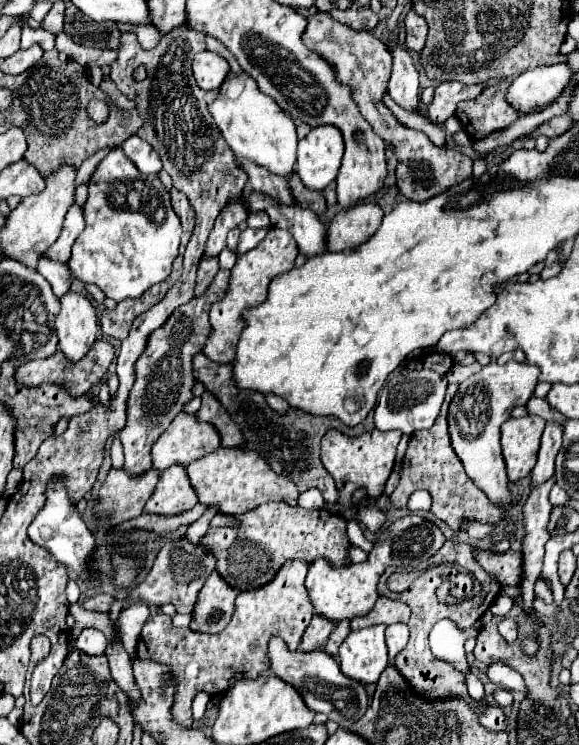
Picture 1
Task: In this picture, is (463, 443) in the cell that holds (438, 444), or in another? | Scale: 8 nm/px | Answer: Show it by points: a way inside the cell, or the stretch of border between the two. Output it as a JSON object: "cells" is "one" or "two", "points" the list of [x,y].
{"cells":"two","points":[[458,389],[452,402],[449,404],[447,414],[450,445],[453,447],[458,459],[462,462],[468,477],[486,493]]}

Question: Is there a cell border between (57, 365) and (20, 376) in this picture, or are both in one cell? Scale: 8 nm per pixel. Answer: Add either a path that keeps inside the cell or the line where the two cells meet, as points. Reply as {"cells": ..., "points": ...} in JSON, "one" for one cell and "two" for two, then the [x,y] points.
{"cells":"one","points":[[30,368]]}

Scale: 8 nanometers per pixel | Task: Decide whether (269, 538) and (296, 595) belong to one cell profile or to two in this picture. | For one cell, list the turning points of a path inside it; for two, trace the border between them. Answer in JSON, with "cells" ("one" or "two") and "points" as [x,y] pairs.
{"cells":"two","points":[[239,592],[258,590],[258,587],[270,584],[270,581],[274,580],[278,571],[281,571],[284,563],[297,561],[309,564]]}

